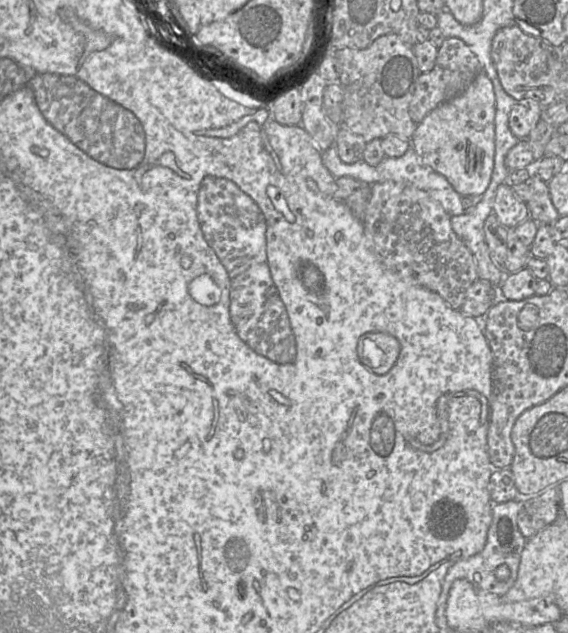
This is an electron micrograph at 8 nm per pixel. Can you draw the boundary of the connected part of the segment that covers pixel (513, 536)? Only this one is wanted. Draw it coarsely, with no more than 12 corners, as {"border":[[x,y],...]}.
{"border":[[521,502],[493,506],[482,551],[454,563],[450,586],[467,580],[502,597],[515,580],[527,539],[517,516]]}

